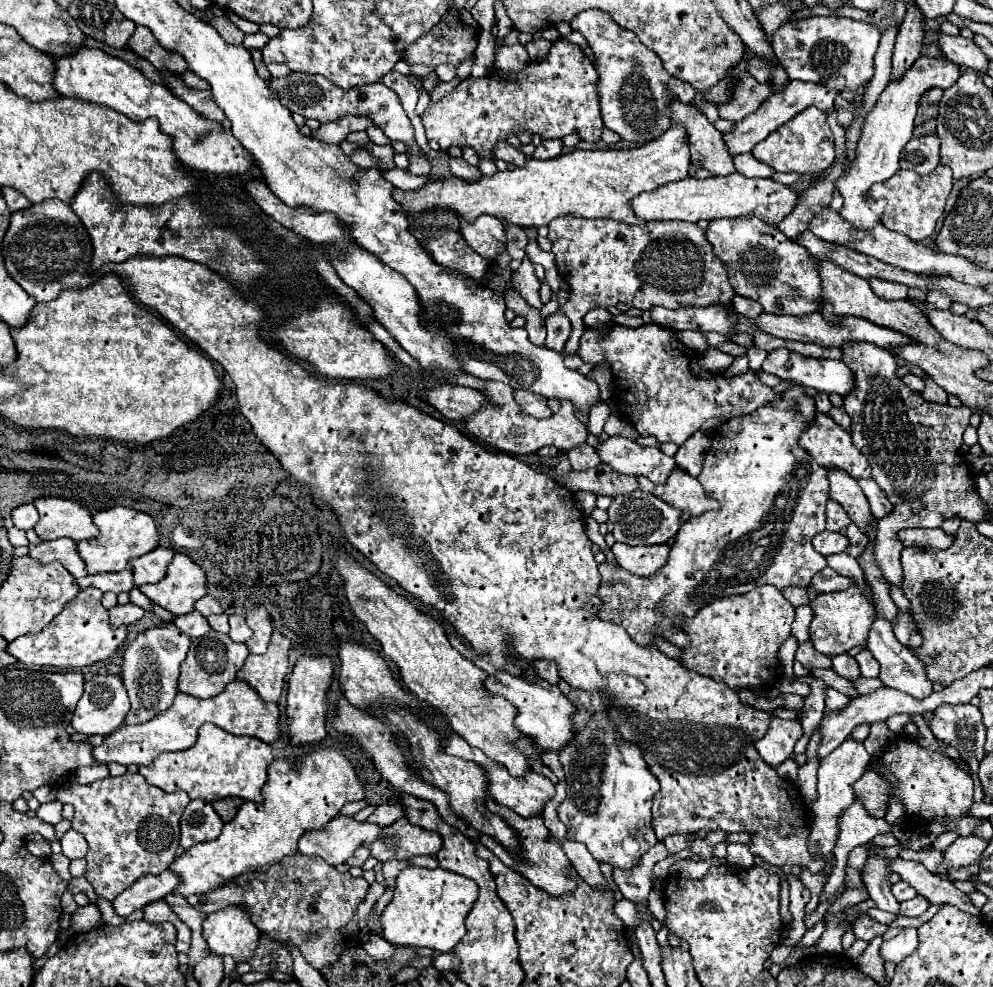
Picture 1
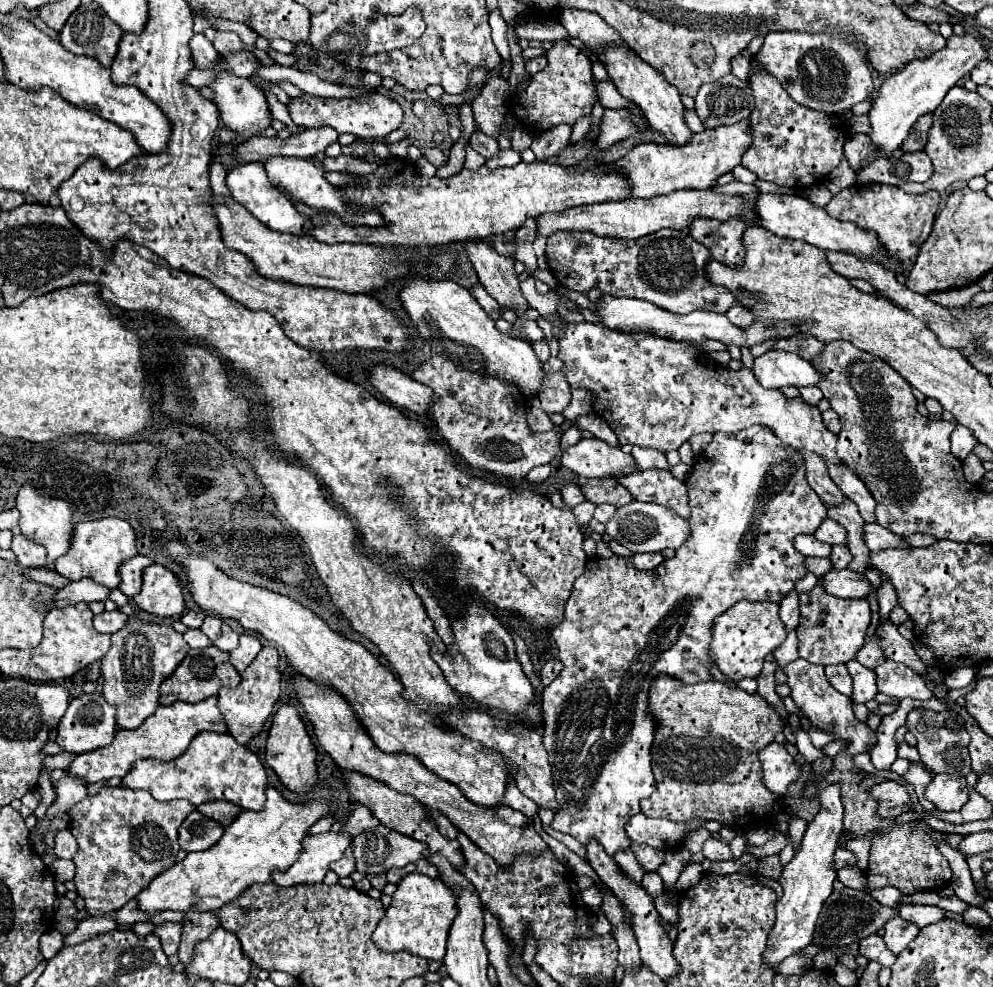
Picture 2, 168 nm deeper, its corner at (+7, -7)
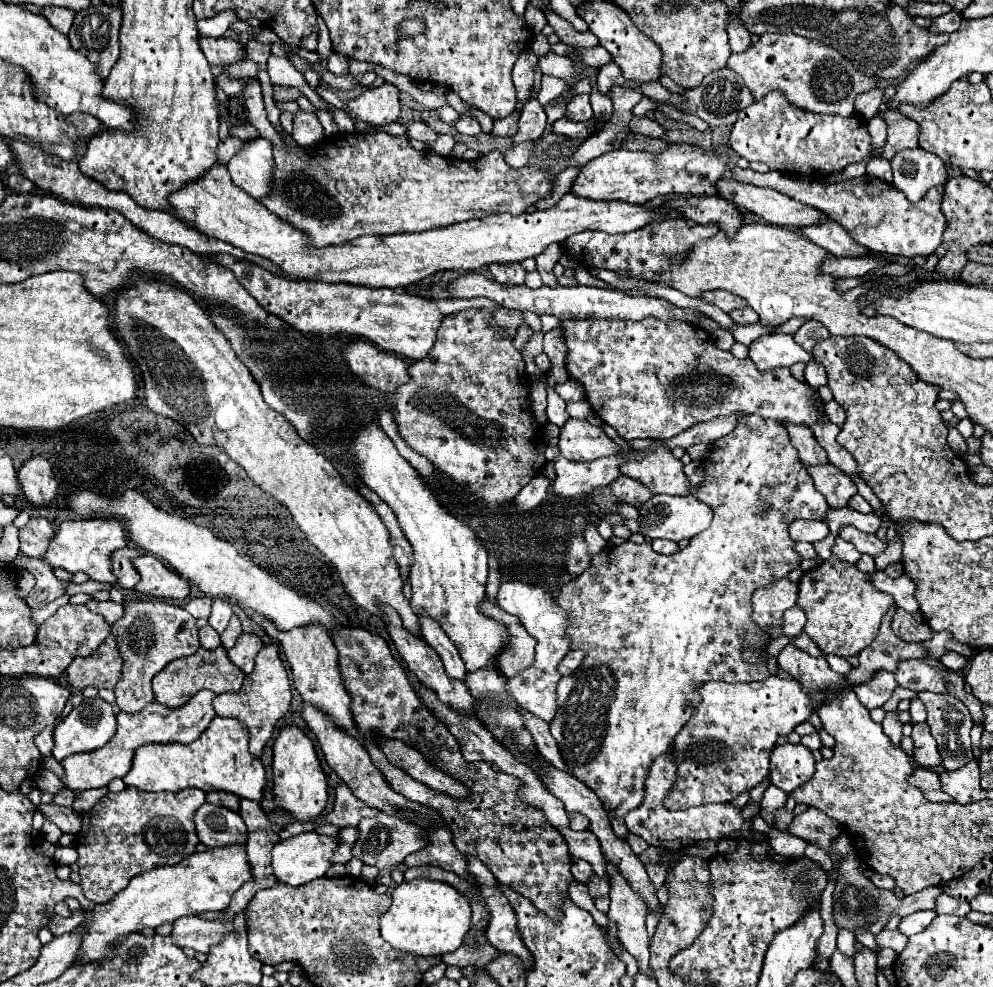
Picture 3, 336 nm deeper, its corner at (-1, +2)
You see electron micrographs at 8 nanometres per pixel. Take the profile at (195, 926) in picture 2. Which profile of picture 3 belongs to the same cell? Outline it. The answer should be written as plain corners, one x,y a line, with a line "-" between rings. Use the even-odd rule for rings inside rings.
243,798
243,800
241,800
239,814
241,814
241,818
245,820
247,830
249,830
249,840
247,840
247,860
249,860
249,864
251,864
253,880
245,882
245,884
233,894
233,900
231,900
229,908
225,910
225,920
233,920
233,916
235,916
237,912
241,912
241,910
249,904
249,900
253,898
255,892
259,892
259,890
263,890
263,888
271,888
271,886
275,886
275,882
277,882
275,876
271,876
271,848
277,844
279,836
273,832
273,826
271,826
271,822
267,820
267,814
265,814
261,802
245,800
245,798

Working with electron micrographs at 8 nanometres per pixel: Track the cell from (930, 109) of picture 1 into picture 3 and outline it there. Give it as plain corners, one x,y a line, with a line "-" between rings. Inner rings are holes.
887,110
881,116
887,120
887,126
889,126
889,136
887,136
887,142
883,146
881,158
891,160
897,152
919,146
919,142
917,142
917,138
919,138
917,122
907,120
897,110

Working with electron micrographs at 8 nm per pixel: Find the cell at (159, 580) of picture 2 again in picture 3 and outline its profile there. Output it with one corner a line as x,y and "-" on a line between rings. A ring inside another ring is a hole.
143,554
133,560
133,566
141,576
135,590
161,600
183,600
189,596
189,582
167,568
157,556

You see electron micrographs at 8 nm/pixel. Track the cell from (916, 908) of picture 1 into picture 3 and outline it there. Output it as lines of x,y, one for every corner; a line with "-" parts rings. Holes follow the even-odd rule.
941,894
937,898
937,908
935,912
937,914
955,914
955,916
965,916
969,912
969,902
961,902
949,894

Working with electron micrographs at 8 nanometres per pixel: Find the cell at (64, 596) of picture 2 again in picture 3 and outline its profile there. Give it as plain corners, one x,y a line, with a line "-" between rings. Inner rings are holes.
17,556
13,562
17,570
27,570
35,576
37,584
27,596
27,604
33,608
43,608
49,602
53,602
57,596
61,596
67,588
67,582
61,582
55,578
53,570
49,570
49,564
45,564
41,558
29,558
29,556

